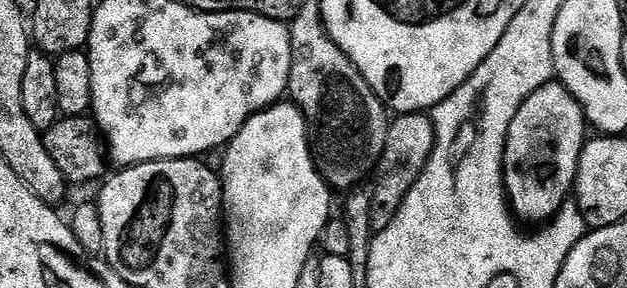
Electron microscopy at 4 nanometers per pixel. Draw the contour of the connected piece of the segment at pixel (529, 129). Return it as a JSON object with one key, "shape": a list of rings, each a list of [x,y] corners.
{"shape":[[[550,82],[519,106],[505,143],[505,194],[518,221],[548,222],[570,199],[579,158],[587,143],[587,121],[579,102],[559,82]]]}

